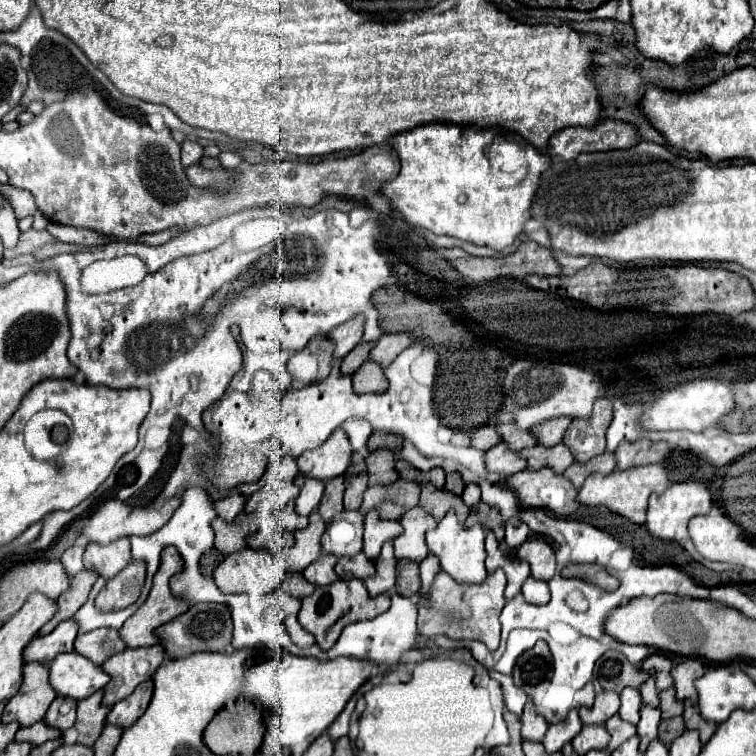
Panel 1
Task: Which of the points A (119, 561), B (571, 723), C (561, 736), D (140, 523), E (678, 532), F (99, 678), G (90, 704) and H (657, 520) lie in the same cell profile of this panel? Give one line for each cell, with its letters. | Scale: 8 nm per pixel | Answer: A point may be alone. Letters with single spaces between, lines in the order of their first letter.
A
B C
D
E H
F
G

